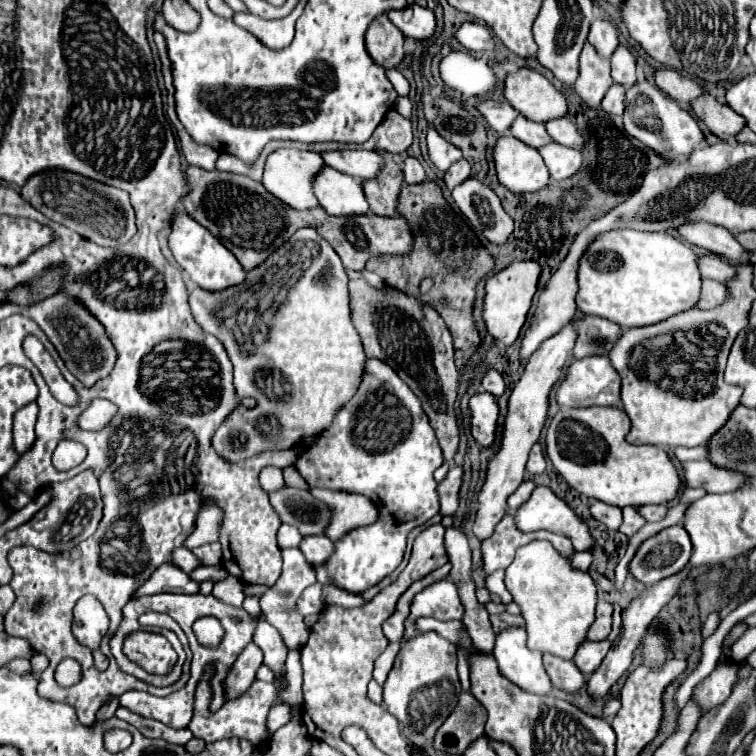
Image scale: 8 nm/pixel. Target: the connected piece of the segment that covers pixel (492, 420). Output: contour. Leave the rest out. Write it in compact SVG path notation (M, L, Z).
M476 393L470 399L470 411L472 411L472 435L476 443L480 447L492 447L500 415L496 397L490 393Z

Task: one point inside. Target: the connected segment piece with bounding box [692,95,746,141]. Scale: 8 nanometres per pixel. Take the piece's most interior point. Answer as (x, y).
(720, 119)

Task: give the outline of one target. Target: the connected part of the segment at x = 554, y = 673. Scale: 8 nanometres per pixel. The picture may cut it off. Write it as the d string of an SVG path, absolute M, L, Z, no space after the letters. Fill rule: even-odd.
M546 653L544 665L552 679L552 685L564 693L578 693L586 685L586 677L580 673L580 669L572 661Z

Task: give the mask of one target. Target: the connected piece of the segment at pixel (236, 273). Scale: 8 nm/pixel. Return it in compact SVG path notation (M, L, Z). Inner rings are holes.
M188 213L174 217L168 243L170 243L170 251L172 251L174 259L186 271L190 281L206 291L224 291L228 287L234 287L234 285L240 285L246 281L246 271L238 263L238 259L232 255L232 251L226 249L208 229L204 229Z

